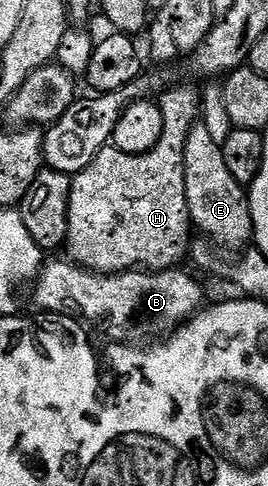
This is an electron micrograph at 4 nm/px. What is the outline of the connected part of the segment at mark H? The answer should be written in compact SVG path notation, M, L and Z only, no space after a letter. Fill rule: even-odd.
M174 88L163 91L160 107L164 118L164 134L152 150L144 154L124 154L107 146L80 170L70 182L68 202L68 234L65 251L73 263L92 272L129 272L131 270L165 270L178 268L191 247L190 211L184 190L184 146L188 146L190 127L199 119L202 97L199 89Z

